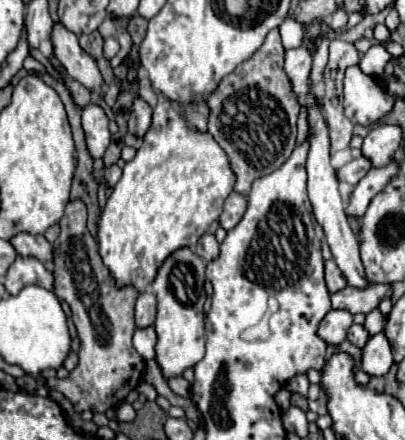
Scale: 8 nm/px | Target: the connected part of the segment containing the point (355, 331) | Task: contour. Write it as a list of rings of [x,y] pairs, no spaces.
[[[353,324],[353,326],[349,328],[347,340],[349,340],[351,344],[355,344],[357,348],[363,348],[363,346],[367,344],[367,332],[363,330],[363,326],[361,326],[361,324]]]

